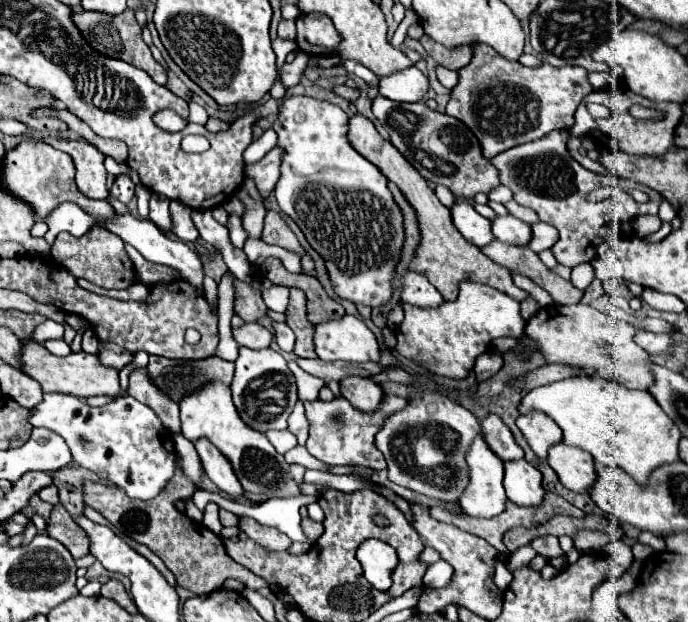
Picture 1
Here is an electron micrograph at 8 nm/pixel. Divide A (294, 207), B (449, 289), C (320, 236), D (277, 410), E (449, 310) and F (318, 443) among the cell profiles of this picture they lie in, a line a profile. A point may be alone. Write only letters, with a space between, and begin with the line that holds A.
A C
B
D
E
F

